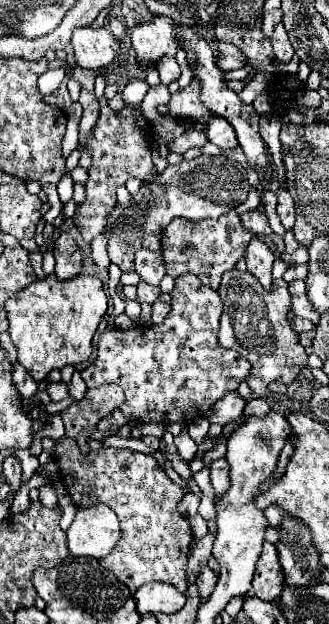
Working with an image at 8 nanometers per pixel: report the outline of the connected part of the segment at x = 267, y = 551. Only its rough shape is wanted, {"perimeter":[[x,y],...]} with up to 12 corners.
{"perimeter":[[271,542],[263,544],[253,594],[273,602],[281,594],[281,564]]}

